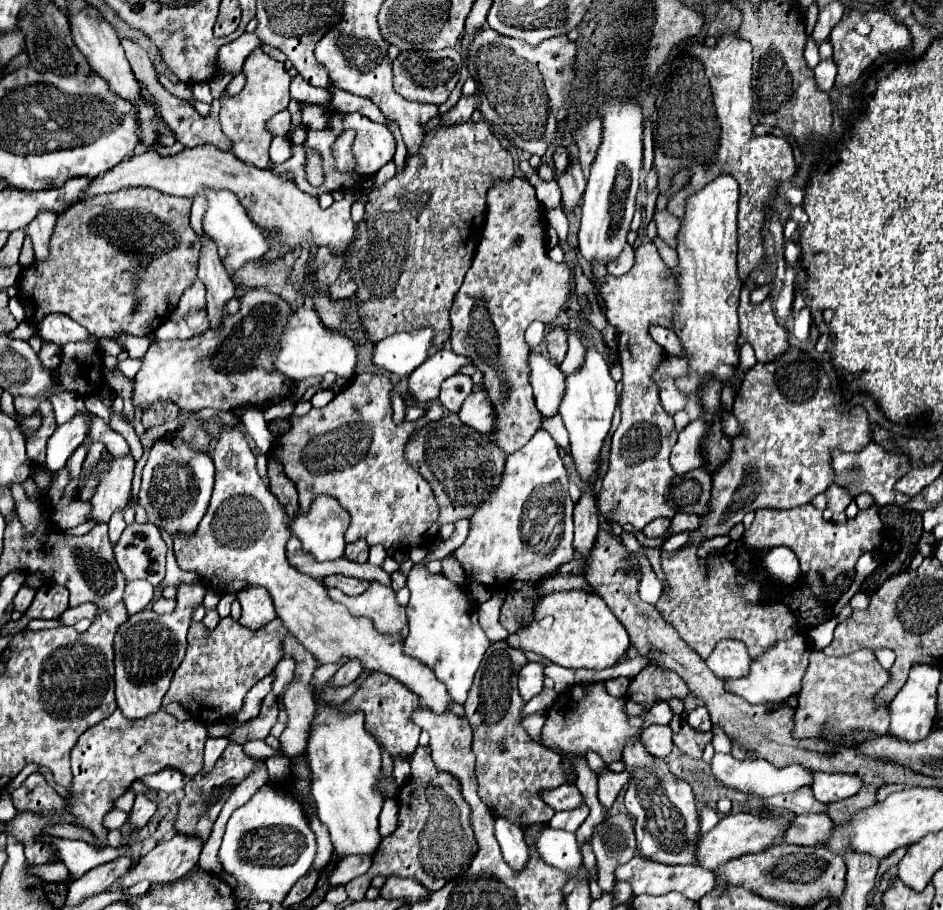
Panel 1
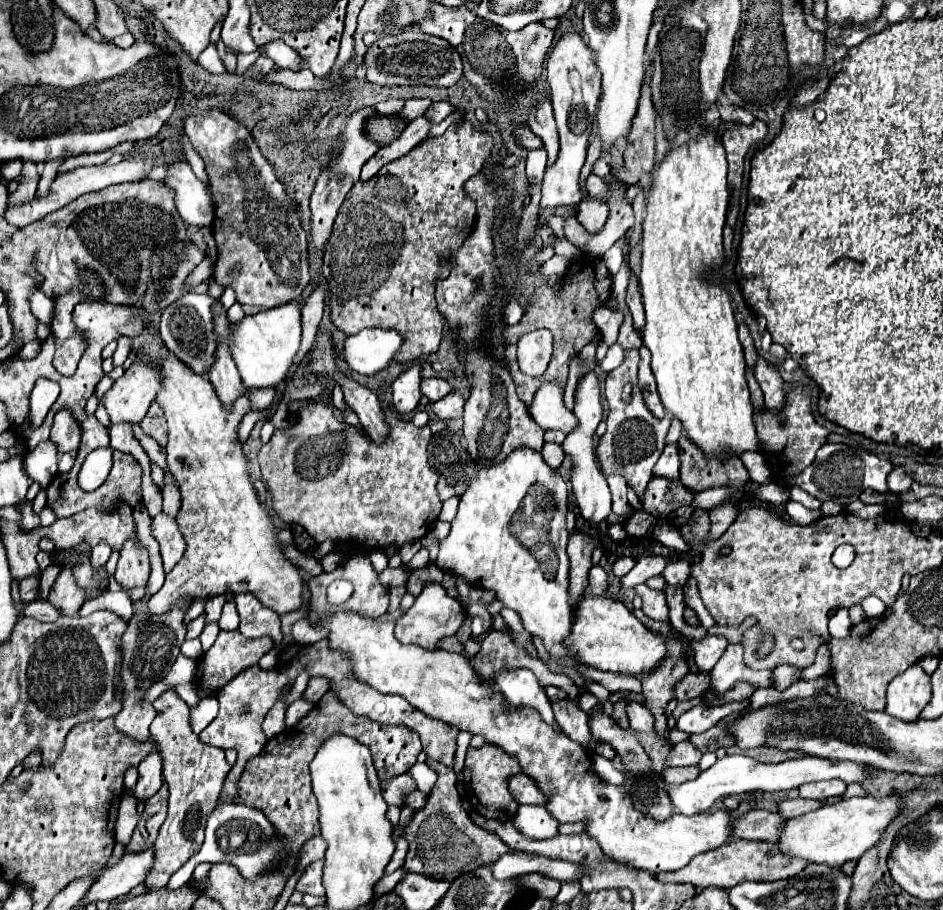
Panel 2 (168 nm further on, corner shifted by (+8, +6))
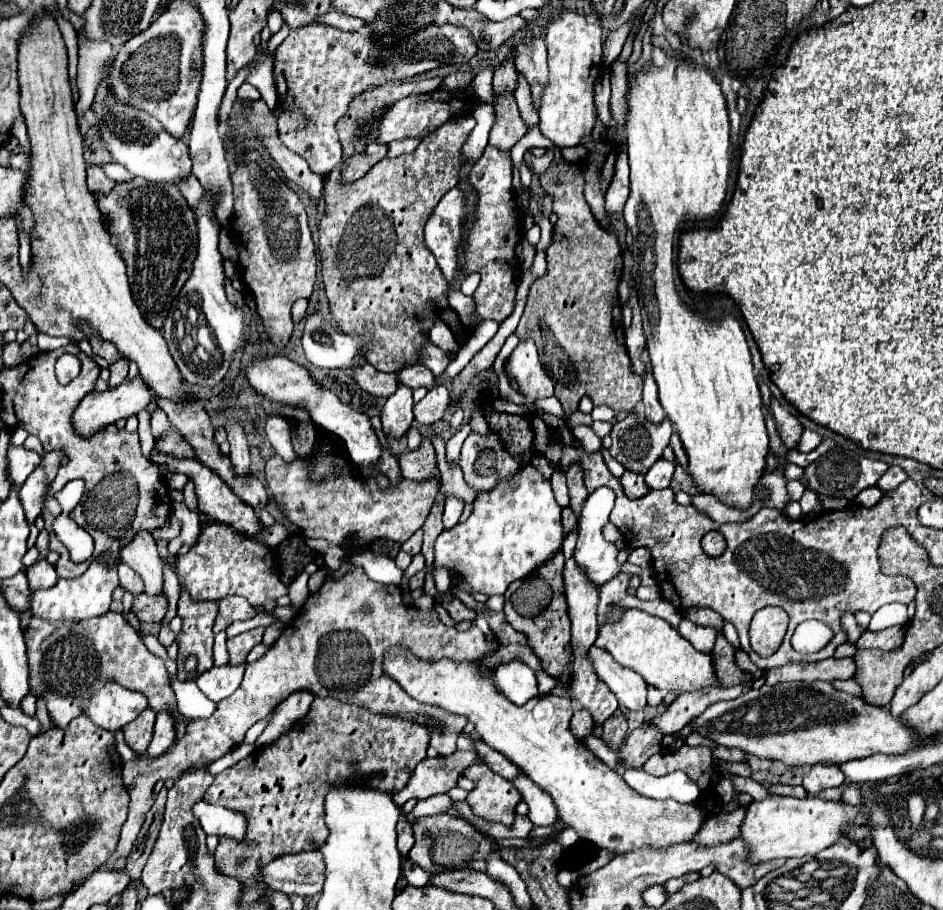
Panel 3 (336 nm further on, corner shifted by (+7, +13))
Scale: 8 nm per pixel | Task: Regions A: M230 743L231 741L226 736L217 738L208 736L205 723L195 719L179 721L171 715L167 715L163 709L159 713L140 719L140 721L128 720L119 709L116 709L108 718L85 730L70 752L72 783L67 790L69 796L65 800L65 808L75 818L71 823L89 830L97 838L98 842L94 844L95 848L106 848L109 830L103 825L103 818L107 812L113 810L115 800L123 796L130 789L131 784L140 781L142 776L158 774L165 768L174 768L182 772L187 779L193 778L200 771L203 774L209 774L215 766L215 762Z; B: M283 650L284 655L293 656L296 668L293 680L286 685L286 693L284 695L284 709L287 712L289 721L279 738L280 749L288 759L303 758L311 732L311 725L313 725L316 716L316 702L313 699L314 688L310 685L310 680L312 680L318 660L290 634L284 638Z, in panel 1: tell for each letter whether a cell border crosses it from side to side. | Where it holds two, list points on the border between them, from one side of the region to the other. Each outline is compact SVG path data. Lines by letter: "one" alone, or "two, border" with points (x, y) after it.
A: two, border (208, 736), (202, 748), (201, 770)
B: one

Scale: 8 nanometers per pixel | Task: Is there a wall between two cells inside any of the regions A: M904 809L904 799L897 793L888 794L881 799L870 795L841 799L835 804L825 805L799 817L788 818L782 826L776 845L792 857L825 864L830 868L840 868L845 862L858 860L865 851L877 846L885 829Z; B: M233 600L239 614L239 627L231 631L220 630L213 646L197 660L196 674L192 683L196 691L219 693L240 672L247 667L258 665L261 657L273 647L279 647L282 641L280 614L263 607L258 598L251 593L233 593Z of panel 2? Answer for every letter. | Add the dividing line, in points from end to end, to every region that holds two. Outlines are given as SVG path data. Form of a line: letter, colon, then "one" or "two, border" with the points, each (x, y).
A: one
B: two, border (238, 629), (247, 637), (269, 636), (276, 646)

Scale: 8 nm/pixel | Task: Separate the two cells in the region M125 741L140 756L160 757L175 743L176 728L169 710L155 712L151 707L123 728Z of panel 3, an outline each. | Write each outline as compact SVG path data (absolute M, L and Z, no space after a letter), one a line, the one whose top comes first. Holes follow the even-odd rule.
M148 706L145 711L142 711L141 715L138 715L138 718L123 728L125 741L136 755L145 756L148 750L153 739L156 714L157 712Z
M169 710L157 712L153 739L145 756L160 757L165 755L169 747L175 743L175 739L177 737L173 714Z

